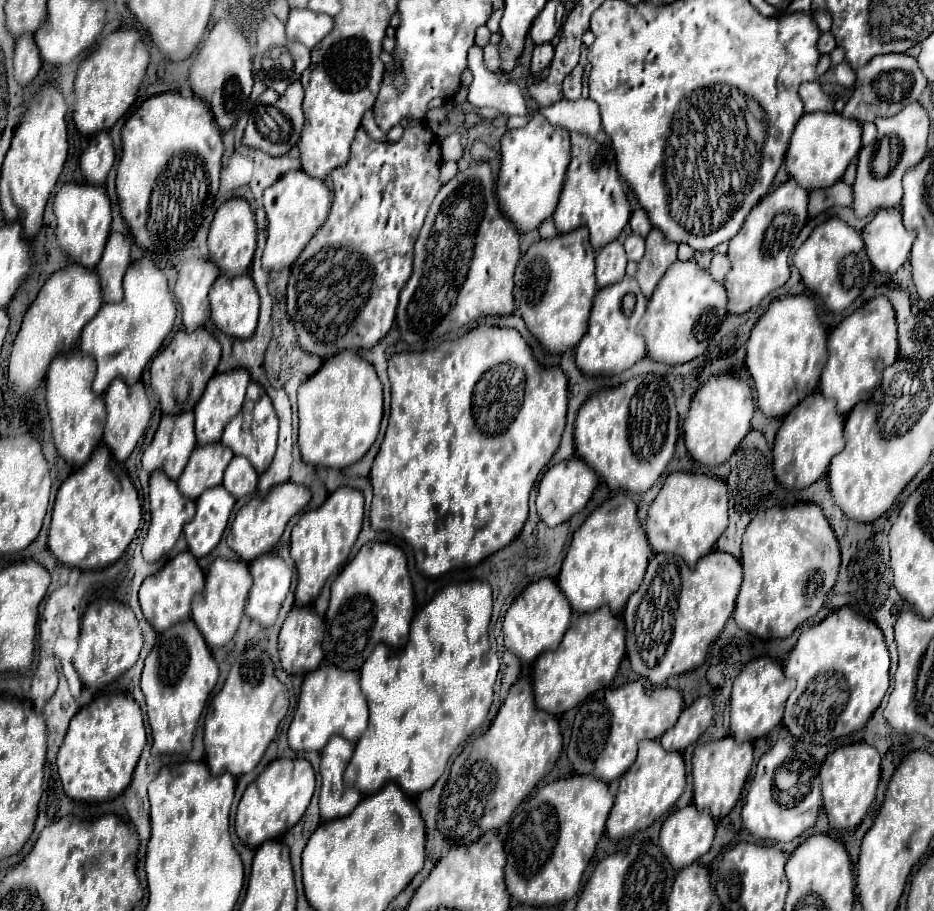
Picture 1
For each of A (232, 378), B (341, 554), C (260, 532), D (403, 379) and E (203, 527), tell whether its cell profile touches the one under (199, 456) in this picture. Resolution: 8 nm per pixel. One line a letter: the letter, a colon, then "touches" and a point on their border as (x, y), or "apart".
A: touches (208, 443)
B: apart
C: apart
D: apart
E: touches (208, 490)

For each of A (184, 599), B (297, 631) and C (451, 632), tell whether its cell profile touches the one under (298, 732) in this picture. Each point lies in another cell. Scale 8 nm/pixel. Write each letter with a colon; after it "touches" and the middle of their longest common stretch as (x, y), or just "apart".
A: apart
B: touches (314, 669)
C: touches (367, 707)

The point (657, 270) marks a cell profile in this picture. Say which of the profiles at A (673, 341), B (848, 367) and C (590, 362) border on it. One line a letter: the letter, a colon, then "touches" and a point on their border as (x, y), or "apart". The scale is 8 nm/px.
A: touches (661, 278)
B: apart
C: touches (640, 289)

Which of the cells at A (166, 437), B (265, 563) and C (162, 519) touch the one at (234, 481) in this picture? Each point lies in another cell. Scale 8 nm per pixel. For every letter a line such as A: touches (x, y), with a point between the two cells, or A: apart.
A: apart
B: apart
C: apart

